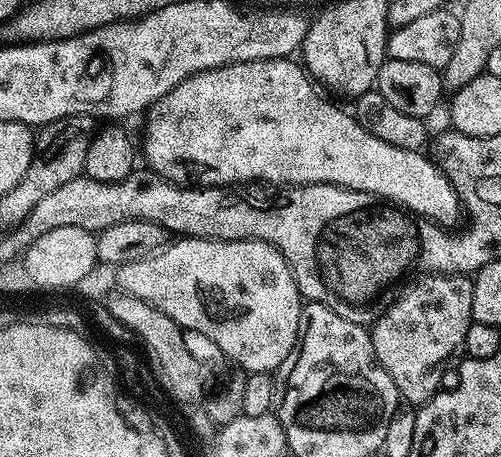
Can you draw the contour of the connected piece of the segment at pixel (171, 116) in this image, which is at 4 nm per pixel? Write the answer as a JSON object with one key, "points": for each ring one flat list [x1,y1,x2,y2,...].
{"points":[[292,57,242,61,191,75,174,85,166,97,154,101,143,116,143,158,148,158,147,166,161,179,189,187,332,183,391,201,445,229,451,228,459,215,461,218,462,204,451,181,429,156,427,159,420,151,398,149,398,145,374,137,362,129,351,110,343,111,319,93,317,84]]}

